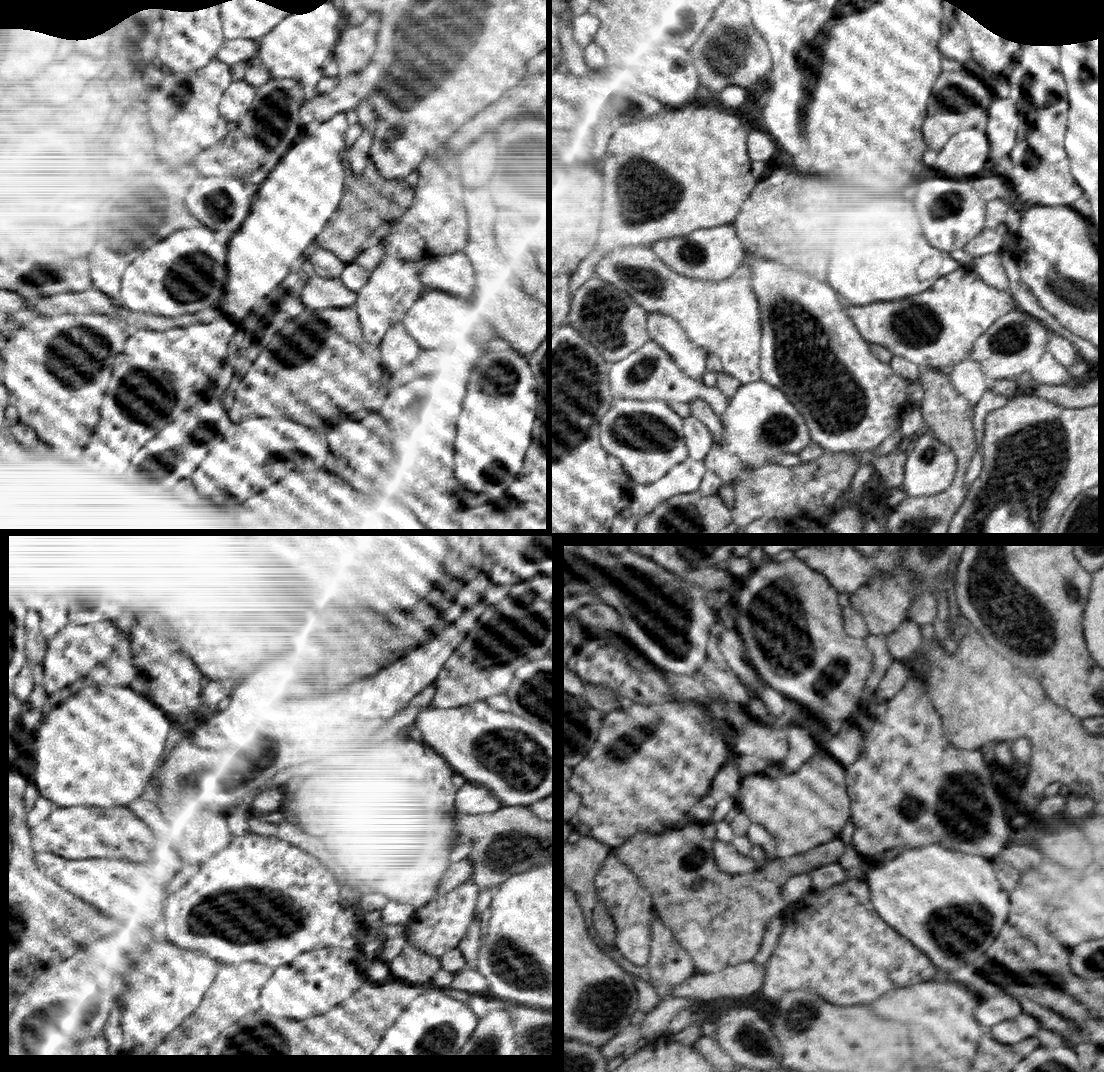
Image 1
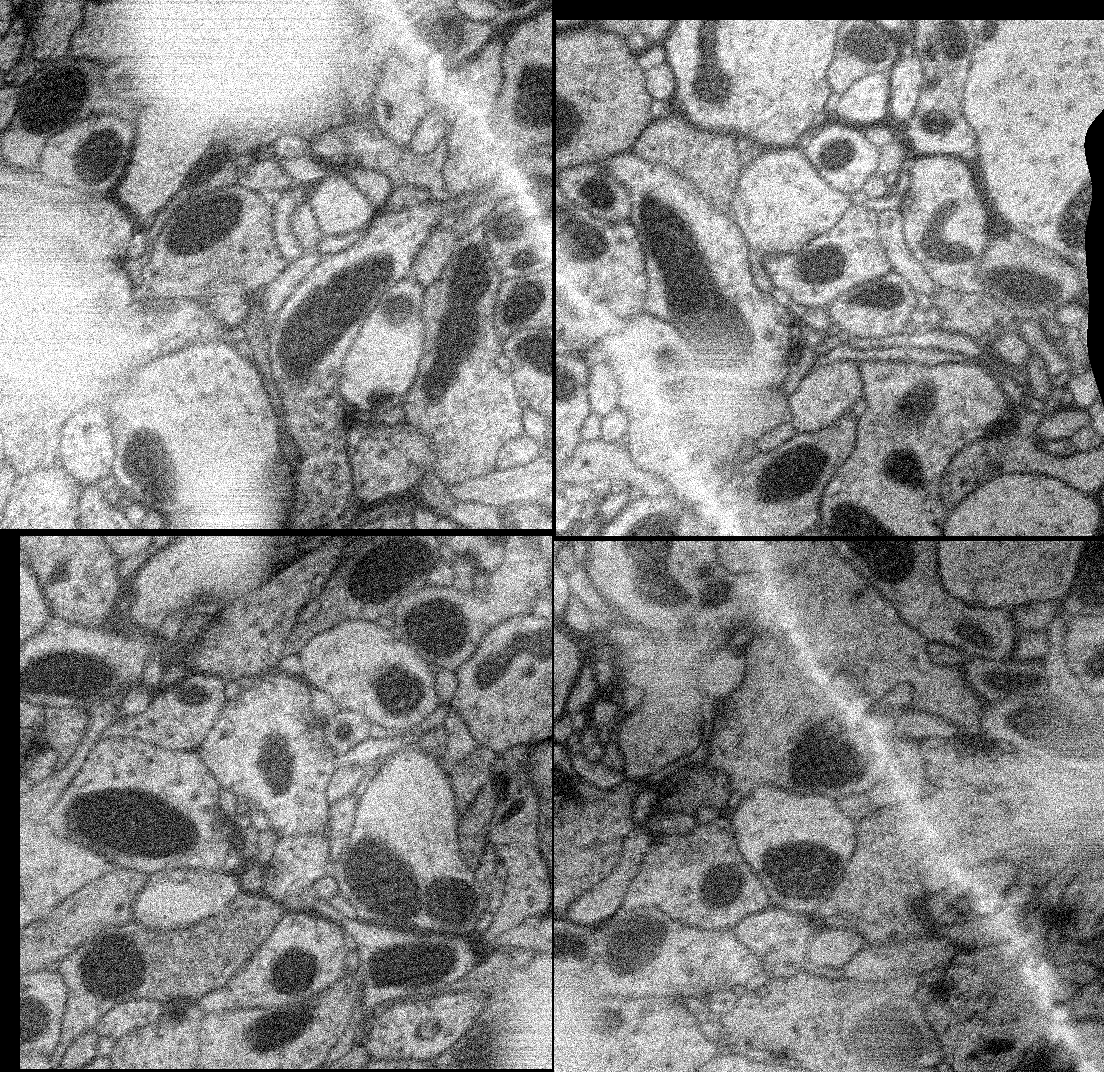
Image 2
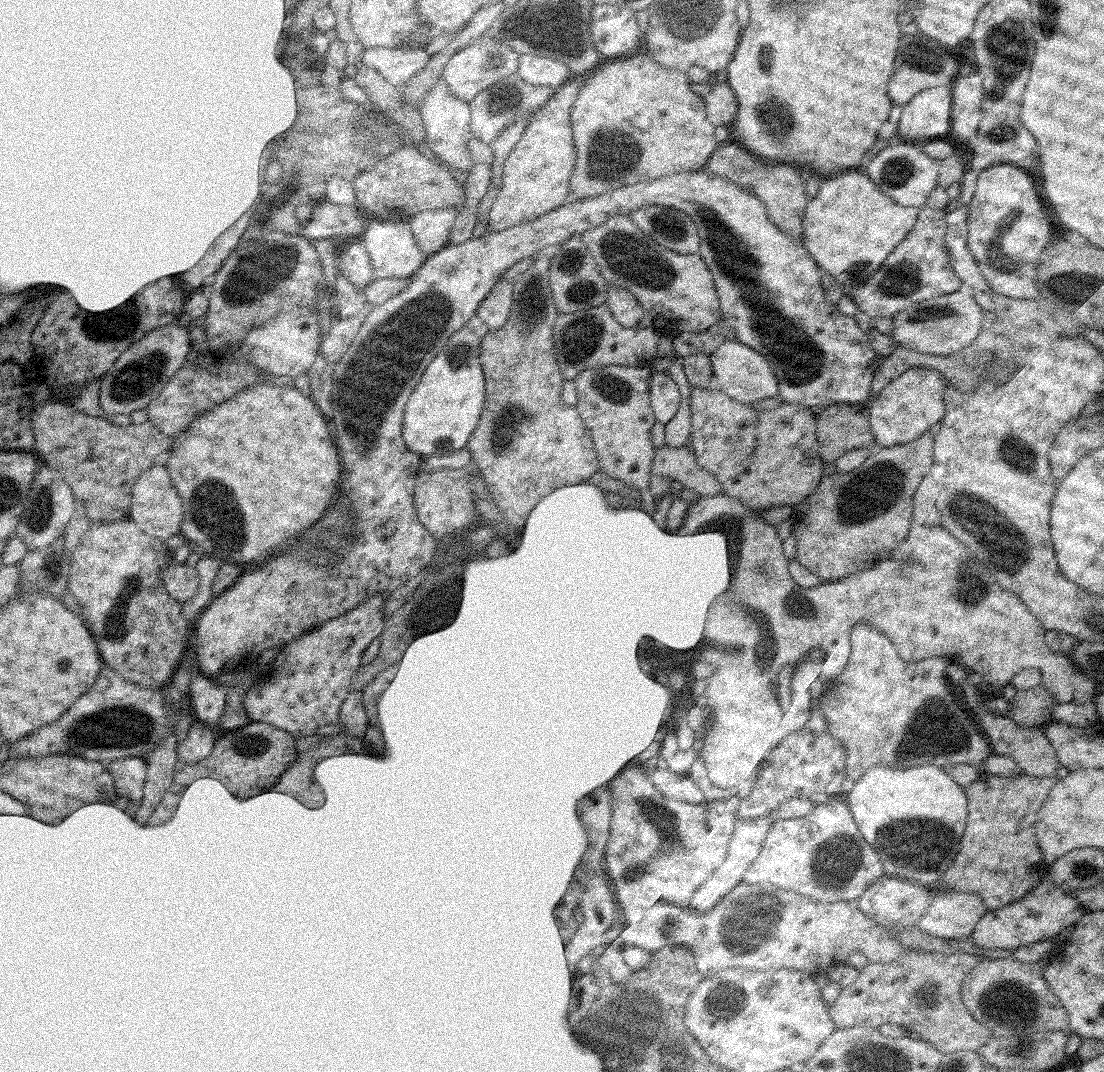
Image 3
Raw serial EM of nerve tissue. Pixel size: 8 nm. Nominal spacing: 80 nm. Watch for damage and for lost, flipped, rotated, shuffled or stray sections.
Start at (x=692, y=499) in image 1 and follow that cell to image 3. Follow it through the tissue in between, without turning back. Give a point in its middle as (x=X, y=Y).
(x=680, y=463)

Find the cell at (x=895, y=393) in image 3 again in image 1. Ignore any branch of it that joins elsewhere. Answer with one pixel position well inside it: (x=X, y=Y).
(x=931, y=468)

